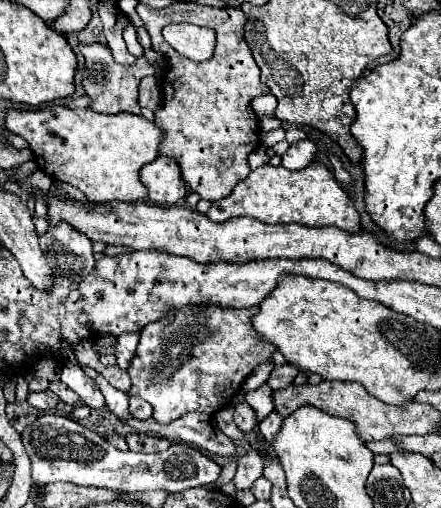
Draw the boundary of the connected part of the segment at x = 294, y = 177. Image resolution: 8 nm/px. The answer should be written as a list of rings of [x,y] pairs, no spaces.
[[[317,161],[301,171],[287,171],[283,167],[263,165],[255,169],[251,175],[247,175],[247,179],[243,179],[239,185],[235,185],[229,197],[211,203],[211,209],[207,213],[207,217],[217,223],[243,215],[255,217],[263,223],[299,223],[305,227],[333,225],[347,233],[359,233],[361,229],[359,213],[353,201],[337,183],[333,173]]]

